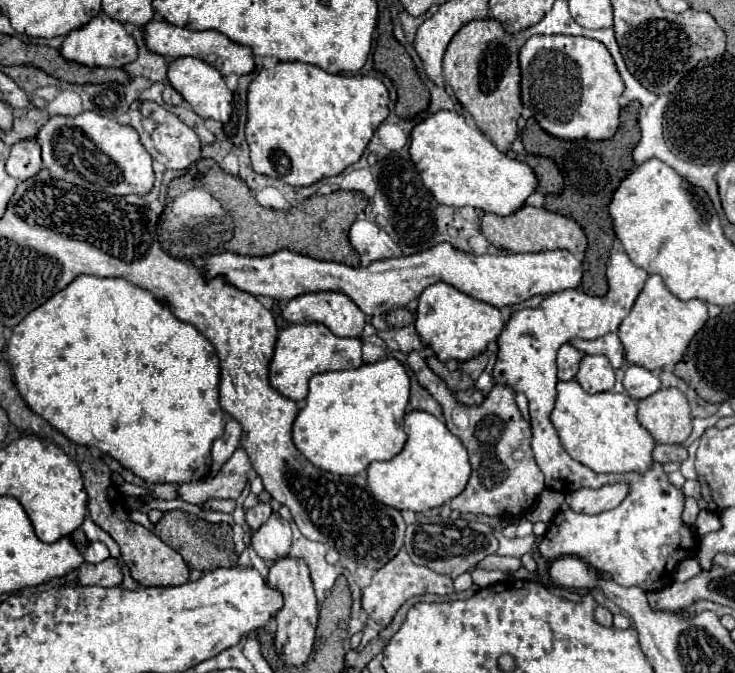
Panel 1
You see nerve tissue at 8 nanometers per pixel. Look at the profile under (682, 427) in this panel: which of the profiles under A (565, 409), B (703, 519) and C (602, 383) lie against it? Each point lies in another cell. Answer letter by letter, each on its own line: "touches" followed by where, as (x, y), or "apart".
A: touches (643, 425)
B: apart
C: apart

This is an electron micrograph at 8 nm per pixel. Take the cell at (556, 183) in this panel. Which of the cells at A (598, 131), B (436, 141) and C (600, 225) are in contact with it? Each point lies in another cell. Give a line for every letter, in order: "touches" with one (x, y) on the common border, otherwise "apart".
A: apart
B: touches (533, 171)
C: touches (557, 167)

